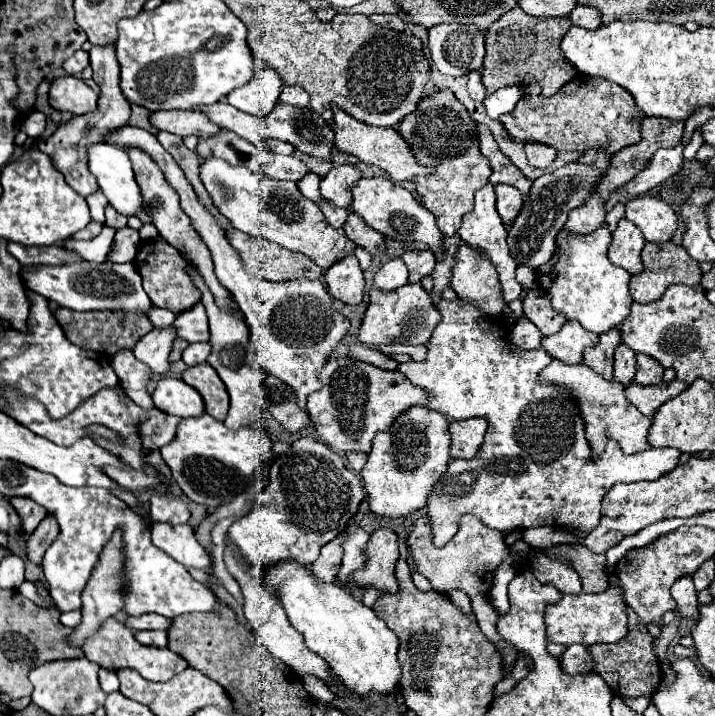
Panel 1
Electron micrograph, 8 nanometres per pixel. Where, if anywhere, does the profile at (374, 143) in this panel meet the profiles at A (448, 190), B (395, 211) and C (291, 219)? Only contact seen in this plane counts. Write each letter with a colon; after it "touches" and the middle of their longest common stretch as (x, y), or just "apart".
A: touches (414, 155)
B: touches (391, 179)
C: apart

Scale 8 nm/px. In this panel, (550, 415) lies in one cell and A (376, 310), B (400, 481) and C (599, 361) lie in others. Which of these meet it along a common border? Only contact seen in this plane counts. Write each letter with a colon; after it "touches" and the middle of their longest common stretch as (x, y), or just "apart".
A: touches (417, 344)
B: touches (435, 483)
C: apart

